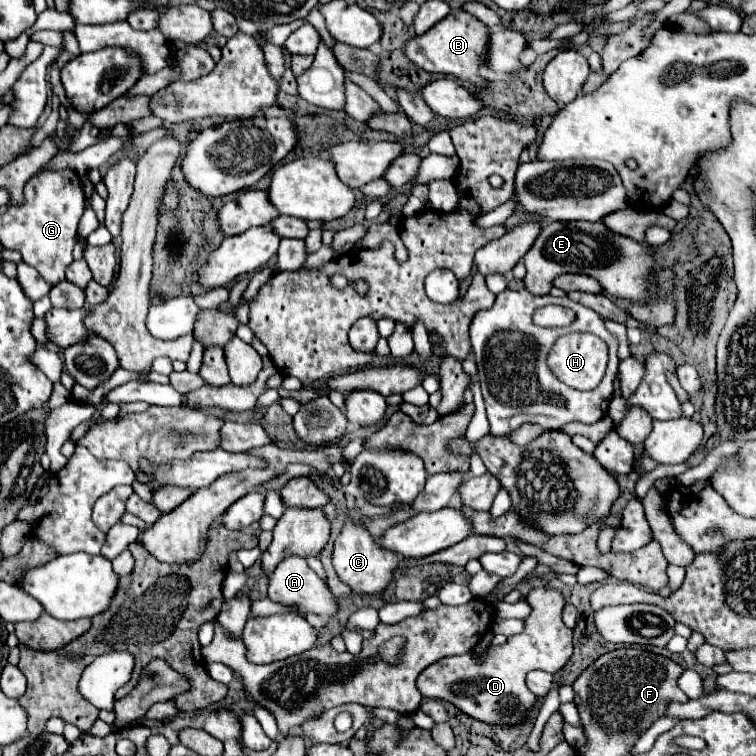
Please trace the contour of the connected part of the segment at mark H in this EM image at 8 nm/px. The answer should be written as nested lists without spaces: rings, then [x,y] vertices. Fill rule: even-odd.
[[[568,334],[568,336],[562,336],[554,342],[552,350],[548,352],[548,358],[546,358],[546,364],[548,368],[552,370],[552,374],[576,388],[576,390],[592,390],[594,386],[598,386],[598,382],[602,380],[602,374],[606,370],[606,362],[608,362],[608,350],[606,350],[606,344],[596,338],[594,334]]]

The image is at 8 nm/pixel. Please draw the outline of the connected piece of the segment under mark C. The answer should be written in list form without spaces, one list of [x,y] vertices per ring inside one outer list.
[[[346,512],[344,530],[342,530],[340,538],[336,538],[336,542],[334,542],[332,560],[334,560],[334,568],[340,576],[340,580],[344,584],[348,584],[354,594],[370,594],[370,596],[386,592],[386,588],[394,580],[394,570],[400,564],[398,554],[394,554],[390,550],[382,550],[382,546],[378,546],[378,540],[374,540],[368,534],[368,530],[364,530],[364,526],[356,526],[356,518],[352,518],[348,512]]]

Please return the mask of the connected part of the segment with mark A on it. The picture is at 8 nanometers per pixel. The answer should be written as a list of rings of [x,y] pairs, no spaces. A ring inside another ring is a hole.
[[[290,554],[288,558],[284,558],[276,570],[270,574],[268,578],[268,598],[274,602],[282,602],[286,606],[296,604],[300,608],[302,614],[314,612],[320,616],[332,616],[336,612],[336,600],[330,592],[330,588],[318,578],[318,574],[306,564],[306,560],[302,556]]]

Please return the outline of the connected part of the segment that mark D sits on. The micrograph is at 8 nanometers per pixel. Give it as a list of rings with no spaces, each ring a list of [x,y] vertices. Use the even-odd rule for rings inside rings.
[[[536,586],[526,596],[532,612],[524,620],[526,628],[522,634],[510,636],[506,644],[494,646],[484,664],[474,664],[472,654],[450,656],[442,658],[442,662],[434,662],[434,666],[426,668],[416,686],[422,696],[426,698],[440,698],[452,702],[454,706],[462,708],[464,714],[478,718],[480,722],[488,724],[516,724],[520,722],[528,708],[534,704],[534,694],[528,692],[524,678],[530,670],[544,670],[544,672],[558,672],[562,664],[572,654],[572,630],[562,622],[562,608],[566,604],[564,594],[550,586]]]

